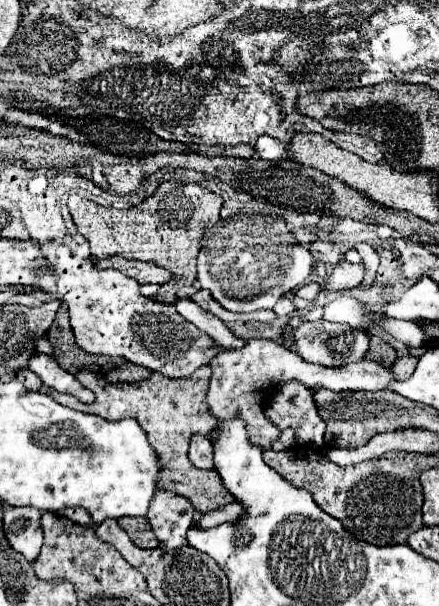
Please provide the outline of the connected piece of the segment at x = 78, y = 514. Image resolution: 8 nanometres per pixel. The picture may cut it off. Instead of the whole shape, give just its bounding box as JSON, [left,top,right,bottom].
[61,507,93,527]

